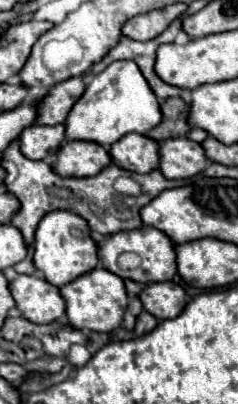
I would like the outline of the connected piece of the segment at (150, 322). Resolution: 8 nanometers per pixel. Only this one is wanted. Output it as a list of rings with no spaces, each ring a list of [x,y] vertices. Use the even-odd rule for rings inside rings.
[[[140,313],[140,315],[138,315],[138,321],[136,321],[136,327],[134,327],[134,333],[136,333],[136,335],[146,335],[146,333],[150,333],[156,325],[158,325],[158,319],[156,319],[156,317],[152,317],[150,313]]]

